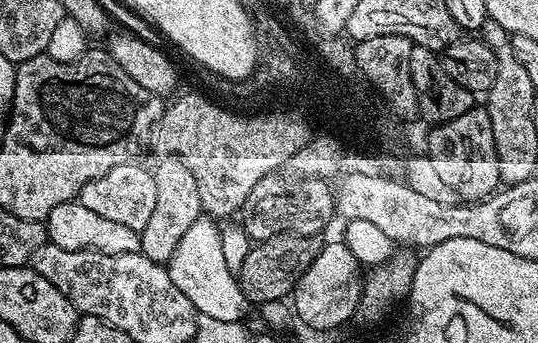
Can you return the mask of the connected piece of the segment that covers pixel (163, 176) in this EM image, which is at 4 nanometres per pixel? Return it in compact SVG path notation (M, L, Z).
M169 157L166 160L161 168L156 168L153 171L155 177L155 209L151 212L151 221L147 221L147 225L139 233L141 236L140 254L146 255L152 263L162 265L168 264L169 258L173 256L179 245L179 241L183 241L183 233L187 233L187 229L191 229L191 225L195 225L195 221L202 218L203 215L199 187L191 169L176 157Z

